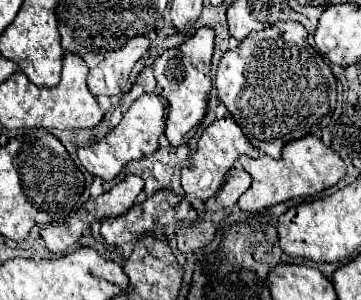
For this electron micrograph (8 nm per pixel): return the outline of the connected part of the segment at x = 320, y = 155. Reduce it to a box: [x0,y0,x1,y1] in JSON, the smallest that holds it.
[237,136,345,210]

